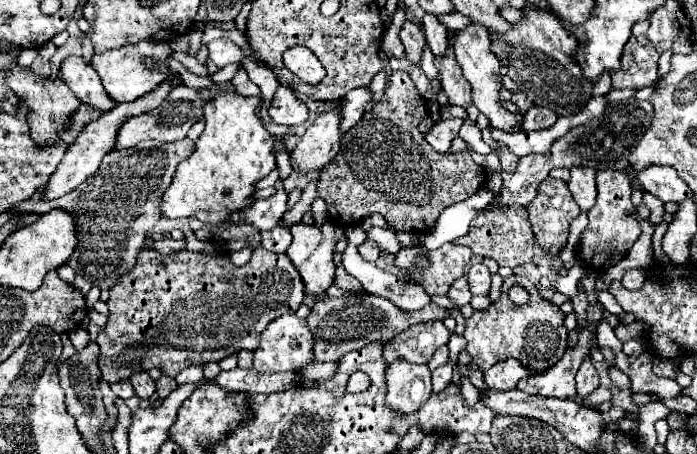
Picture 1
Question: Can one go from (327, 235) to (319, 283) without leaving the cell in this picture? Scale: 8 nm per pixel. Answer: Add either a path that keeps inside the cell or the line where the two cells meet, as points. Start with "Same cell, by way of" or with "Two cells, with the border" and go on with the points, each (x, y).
Same cell, by way of (322, 259)

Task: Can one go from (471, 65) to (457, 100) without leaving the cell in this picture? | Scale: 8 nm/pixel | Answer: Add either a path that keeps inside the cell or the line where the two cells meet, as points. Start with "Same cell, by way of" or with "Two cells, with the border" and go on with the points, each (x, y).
Two cells, with the border (450, 44), (452, 45), (456, 62), (460, 65), (462, 74), (469, 82), (469, 87), (471, 87), (473, 104)

